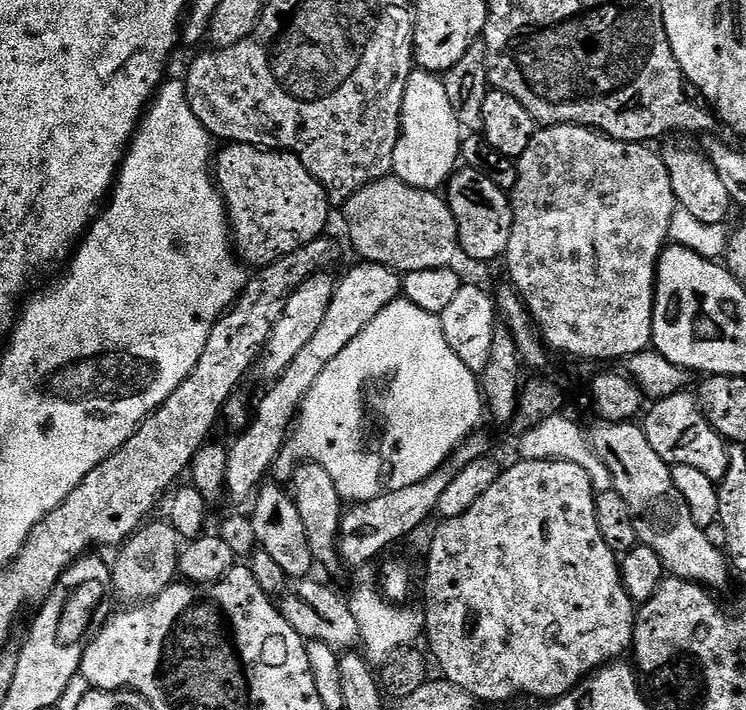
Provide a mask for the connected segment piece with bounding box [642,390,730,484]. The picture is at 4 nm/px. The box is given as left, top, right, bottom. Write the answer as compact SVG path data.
M688 390L676 392L672 396L655 401L651 405L652 409L643 413L642 427L654 452L669 466L692 466L718 484L725 478L730 450L724 438L714 431L702 414L697 397L693 393L691 396L690 393Z

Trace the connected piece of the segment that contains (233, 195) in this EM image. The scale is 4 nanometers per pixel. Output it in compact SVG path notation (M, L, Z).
M233 144L215 153L214 179L228 209L234 252L245 265L259 270L321 239L328 224L326 190L291 152Z

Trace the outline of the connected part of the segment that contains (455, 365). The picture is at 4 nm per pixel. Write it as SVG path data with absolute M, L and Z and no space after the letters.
M401 298L373 318L370 326L366 326L366 330L322 370L318 382L310 386L294 431L276 459L274 472L288 478L301 462L317 464L334 478L341 501L373 500L390 490L414 486L434 474L455 448L477 431L476 423L480 416L482 420L484 411L477 373L471 372L466 362L450 350L440 318Z

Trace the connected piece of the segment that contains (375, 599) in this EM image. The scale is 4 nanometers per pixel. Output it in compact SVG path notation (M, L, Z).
M370 568L365 571L365 574L367 580L372 583L362 582L356 585L352 596L350 595L348 605L354 614L354 622L358 622L363 655L369 665L379 666L398 647L415 645L418 641L416 639L419 636L421 639L425 635L424 610L420 606L404 608L408 606L401 606L399 603L386 599L380 591L379 583L376 583L377 571Z

